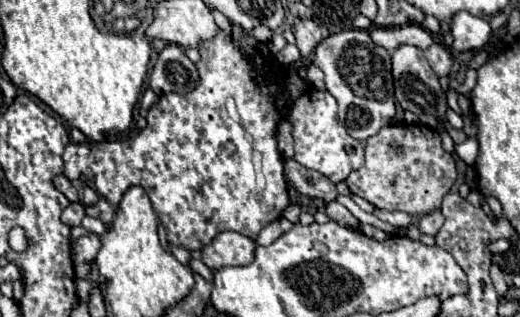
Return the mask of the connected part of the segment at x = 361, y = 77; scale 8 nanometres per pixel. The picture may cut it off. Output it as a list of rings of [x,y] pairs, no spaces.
[[[349,29],[323,39],[315,49],[315,65],[325,73],[327,91],[339,105],[339,121],[355,139],[367,139],[395,117],[391,55],[375,45],[369,31]]]

